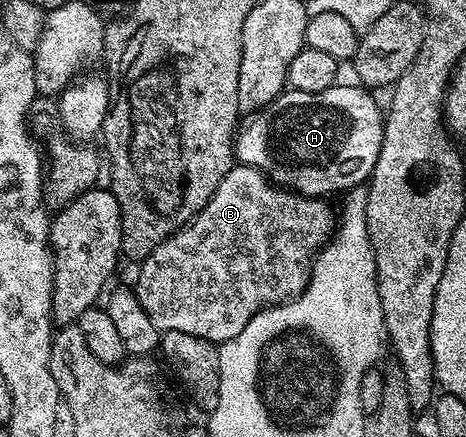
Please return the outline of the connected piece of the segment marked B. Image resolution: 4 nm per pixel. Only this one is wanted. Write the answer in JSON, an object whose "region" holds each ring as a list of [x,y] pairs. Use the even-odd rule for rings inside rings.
{"region":[[[235,164],[234,168],[228,171],[228,175],[224,175],[224,179],[220,179],[220,187],[216,187],[216,191],[208,199],[206,206],[183,229],[179,229],[167,241],[160,243],[160,247],[156,247],[156,251],[152,251],[152,255],[145,257],[137,266],[138,282],[133,282],[132,288],[134,294],[138,296],[140,307],[144,307],[148,319],[152,319],[154,326],[162,333],[185,331],[187,335],[196,335],[200,339],[208,339],[215,343],[221,343],[240,335],[240,331],[244,326],[261,309],[271,305],[280,305],[283,301],[289,301],[297,297],[306,288],[310,281],[310,270],[314,258],[318,256],[319,249],[330,240],[336,228],[336,213],[335,210],[330,210],[328,202],[329,200],[320,197],[305,197],[299,193],[291,192],[287,188],[281,188],[273,184],[260,170],[254,169],[250,165]]]}

